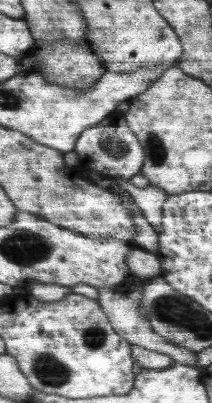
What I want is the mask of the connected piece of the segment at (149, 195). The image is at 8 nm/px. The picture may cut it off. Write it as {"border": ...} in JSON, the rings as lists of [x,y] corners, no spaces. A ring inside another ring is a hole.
{"border":[[[114,178],[125,191],[128,191],[133,199],[137,201],[138,208],[142,211],[145,219],[157,230],[161,232],[161,213],[160,210],[164,206],[167,194],[160,187],[146,187],[140,189],[135,187],[129,180],[123,178]]]}

